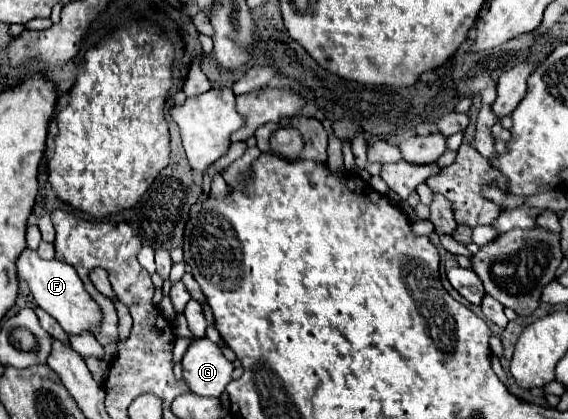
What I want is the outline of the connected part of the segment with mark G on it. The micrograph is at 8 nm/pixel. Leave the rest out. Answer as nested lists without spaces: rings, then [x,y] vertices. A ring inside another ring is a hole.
[[[207,337],[195,339],[189,345],[181,367],[183,381],[189,385],[191,393],[201,397],[219,397],[233,375],[233,363],[227,361],[221,349]]]

